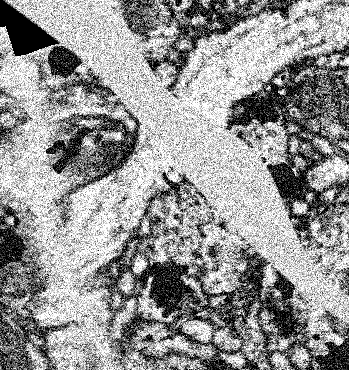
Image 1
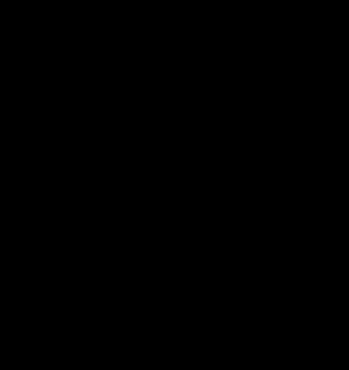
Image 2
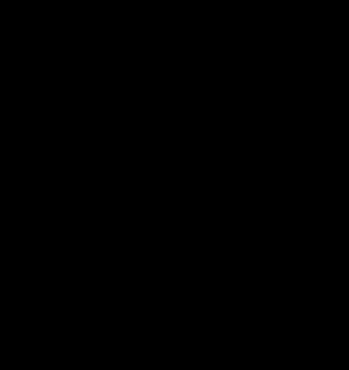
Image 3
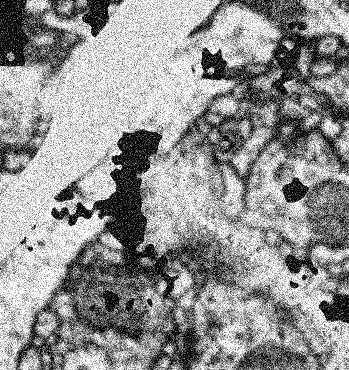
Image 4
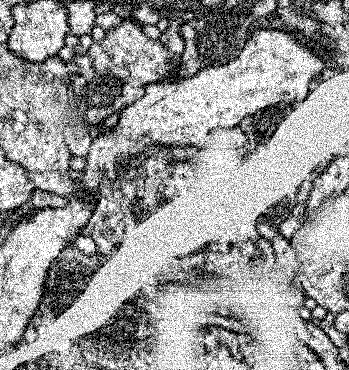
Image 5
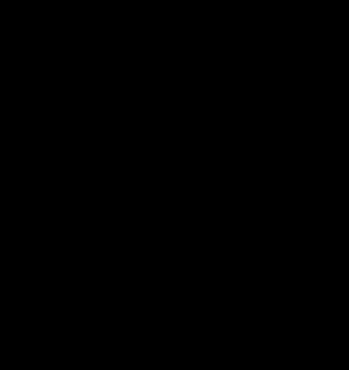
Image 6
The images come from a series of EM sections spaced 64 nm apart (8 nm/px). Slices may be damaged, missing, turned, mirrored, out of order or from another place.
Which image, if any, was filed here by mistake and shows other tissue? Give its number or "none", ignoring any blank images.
none

